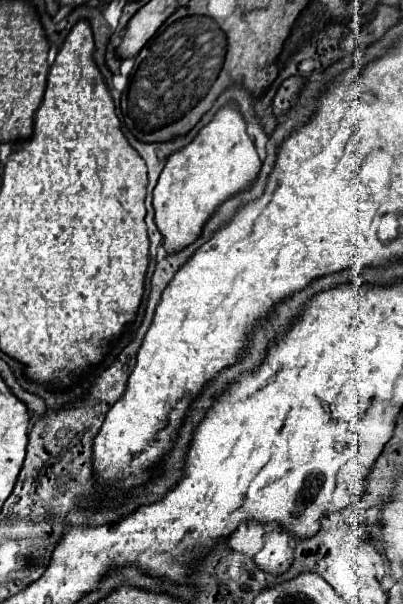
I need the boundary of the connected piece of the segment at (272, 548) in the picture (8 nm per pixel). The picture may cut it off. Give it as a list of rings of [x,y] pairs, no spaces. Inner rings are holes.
[[[274,529],[266,533],[266,545],[264,549],[256,555],[256,565],[272,575],[282,575],[290,569],[294,561],[294,549],[290,545],[290,535],[284,529]]]

